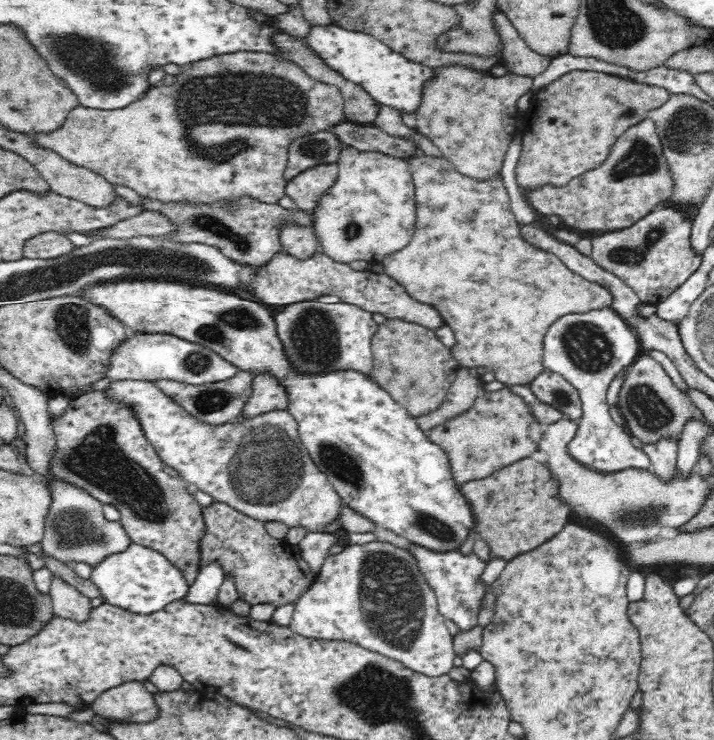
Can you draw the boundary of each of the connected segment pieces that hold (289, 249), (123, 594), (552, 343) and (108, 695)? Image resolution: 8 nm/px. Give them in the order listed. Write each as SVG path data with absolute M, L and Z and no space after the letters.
M282 222L278 226L278 238L282 244L282 252L292 254L294 258L310 258L314 252L322 252L316 234L310 226L302 226L296 222Z
M130 544L126 552L110 554L92 572L92 582L100 588L102 598L108 604L120 606L136 614L152 614L166 608L170 602L182 600L190 590L190 578L178 566L174 566L164 554L148 546Z
M610 308L590 310L586 314L564 314L548 328L546 338L544 338L544 368L560 374L566 382L570 382L578 390L580 400L582 400L582 418L576 420L578 430L568 446L570 456L574 456L578 462L582 462L584 466L590 466L598 472L618 472L618 470L626 470L626 468L642 470L642 468L652 466L650 456L642 448L632 444L632 440L630 440L632 434L626 430L626 426L618 426L608 412L608 386L618 372L628 368L636 360L638 350L640 350L638 332Z
M124 682L106 690L90 708L110 722L148 722L156 718L156 702L142 682Z

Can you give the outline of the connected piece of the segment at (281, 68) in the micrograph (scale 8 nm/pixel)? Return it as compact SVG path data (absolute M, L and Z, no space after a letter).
M236 52L184 66L174 84L152 86L138 102L126 108L92 110L78 106L68 114L60 130L34 134L34 138L38 146L56 150L68 162L98 172L110 184L128 186L142 198L208 204L250 196L264 204L276 204L286 196L288 180L284 178L284 170L290 144L304 134L334 130L344 120L344 96L338 86L312 78L302 66L280 54Z

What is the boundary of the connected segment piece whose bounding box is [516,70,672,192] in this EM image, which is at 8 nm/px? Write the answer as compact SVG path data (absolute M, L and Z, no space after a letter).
M572 70L554 80L552 84L544 86L540 92L536 92L532 106L522 118L522 134L524 134L524 148L522 156L516 164L516 184L522 192L538 190L542 186L566 186L574 178L598 168L602 162L608 160L608 154L614 146L614 142L622 136L624 130L630 126L636 126L648 114L662 104L668 102L670 90L650 84L640 84L632 78L612 76L604 72L592 72L592 70Z

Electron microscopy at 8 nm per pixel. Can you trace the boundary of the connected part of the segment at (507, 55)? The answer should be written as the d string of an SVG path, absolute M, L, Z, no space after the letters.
M494 12L494 22L496 22L496 30L498 36L504 44L502 54L502 68L510 74L518 74L518 76L526 76L526 78L536 78L540 76L548 66L550 66L550 58L536 54L518 34L518 30L508 22L508 18L502 12Z

